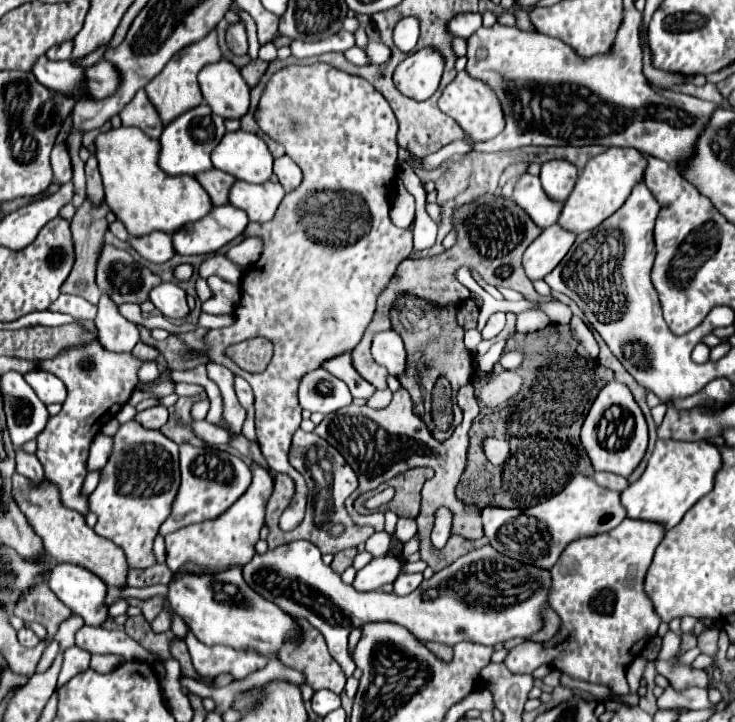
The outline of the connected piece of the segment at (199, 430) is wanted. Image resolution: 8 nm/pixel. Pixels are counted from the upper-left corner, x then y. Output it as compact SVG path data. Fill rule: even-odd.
M193 420L191 422L191 432L203 442L203 444L227 444L231 440L229 432L225 432L219 426L213 426L203 420Z

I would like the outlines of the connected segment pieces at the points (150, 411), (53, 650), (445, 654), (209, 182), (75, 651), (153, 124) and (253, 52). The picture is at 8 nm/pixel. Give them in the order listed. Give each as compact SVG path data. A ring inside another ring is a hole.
M163 406L147 408L143 412L137 412L135 420L147 430L159 430L167 422L167 408L163 408Z
M51 642L51 644L45 648L45 652L43 652L43 656L41 656L39 664L37 664L37 672L45 672L45 670L53 664L57 652L59 652L59 644L57 644L57 642Z
M423 642L423 646L427 646L443 662L451 662L451 658L453 658L453 648L451 646L443 646L443 644L437 644L437 642Z
M207 170L207 174L197 174L195 176L197 182L205 188L205 192L209 194L213 206L221 206L227 204L227 196L229 196L229 188L235 182L235 178L227 172L221 170Z
M73 646L73 648L65 650L63 666L61 666L61 672L59 672L59 684L57 686L63 686L73 676L77 676L79 672L87 670L89 668L89 660L91 660L91 654L81 650L79 646Z
M139 90L139 94L135 94L135 98L121 110L119 116L121 116L123 126L141 128L151 138L159 138L159 134L163 130L163 122L159 118L157 110L153 108L151 100L147 98L145 90Z
M231 6L229 10L233 11L244 21L249 43L248 54L250 55L252 60L256 59L258 57L260 44L257 37L257 27L255 21L247 12L243 10L239 10L237 8L234 8L233 6Z

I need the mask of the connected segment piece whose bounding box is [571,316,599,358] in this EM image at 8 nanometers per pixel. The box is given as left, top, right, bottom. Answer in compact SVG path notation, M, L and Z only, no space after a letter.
M573 316L573 320L571 320L571 334L573 334L573 338L577 340L577 342L581 342L585 348L587 348L587 352L593 356L593 358L597 358L599 356L599 346L597 346L597 340L593 338L593 332L587 328L587 324L581 320L581 318L577 318L577 316Z

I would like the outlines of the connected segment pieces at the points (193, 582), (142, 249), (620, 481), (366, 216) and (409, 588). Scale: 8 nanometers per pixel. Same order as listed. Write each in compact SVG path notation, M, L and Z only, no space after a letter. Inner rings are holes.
M239 566L215 574L175 572L169 582L167 600L199 642L207 646L223 644L231 648L251 648L263 656L277 656L285 636L297 636L301 632L289 614L261 598L247 586L247 582L243 582Z
M147 234L147 238L129 238L129 244L149 262L167 262L175 256L171 234Z
M595 472L595 474L593 474L593 480L595 480L599 486L609 488L609 490L617 490L617 492L621 492L623 486L629 484L623 476L617 476L617 474L611 474L611 472Z
M329 64L285 66L279 72L275 72L265 84L259 106L255 110L255 120L269 138L285 146L287 156L291 156L295 164L303 170L303 180L293 192L285 194L271 222L265 224L249 222L243 236L261 238L263 252L261 258L249 266L249 272L245 272L245 280L241 282L241 300L233 312L235 322L227 328L209 330L205 334L207 348L199 352L193 350L185 354L185 358L207 356L211 362L229 368L235 376L241 376L251 384L255 394L255 430L259 448L271 470L287 474L295 482L293 502L285 508L279 520L281 530L293 530L301 524L307 502L305 478L295 468L291 468L287 460L291 436L301 424L301 406L297 400L299 382L303 374L319 370L323 362L341 356L345 352L351 352L359 344L365 328L373 318L377 296L385 290L387 282L395 274L397 264L411 254L413 238L409 230L401 230L393 226L393 222L389 220L389 196L395 182L393 178L397 174L397 142L395 142L397 118L387 100L383 98L383 94L379 94L365 78L351 76ZM285 120L301 120L301 128L293 130L291 126L285 126ZM303 202L327 202L327 212L329 214L337 212L337 218L341 220L339 230L343 230L341 240L331 238L329 244L349 244L349 246L327 246L315 242L307 234L299 216L299 206ZM255 336L263 336L273 342L273 358L267 370L261 374L249 374L241 370L223 354L227 346Z
M401 574L397 580L395 580L395 594L399 596L405 596L409 592L413 592L419 584L421 584L423 576L421 574Z

